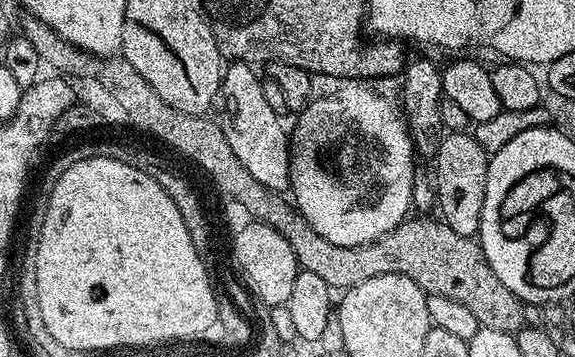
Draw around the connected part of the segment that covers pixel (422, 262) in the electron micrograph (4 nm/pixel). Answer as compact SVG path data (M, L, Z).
M25 17L19 31L27 37L27 41L31 41L35 53L39 53L42 64L48 70L49 67L53 70L50 72L61 77L94 75L104 79L104 86L113 91L113 96L126 103L131 121L156 132L161 140L174 143L174 151L181 148L193 155L193 158L200 160L212 175L216 176L221 187L233 193L238 208L245 210L246 207L253 214L250 216L254 220L271 225L276 231L283 233L283 237L287 237L287 245L295 249L300 270L316 273L323 281L327 281L329 288L348 289L363 281L371 281L371 277L395 273L411 277L411 281L415 281L415 285L419 285L419 289L423 289L426 296L438 295L451 297L451 301L459 301L459 305L464 305L482 327L516 333L526 326L526 304L517 299L515 293L511 293L511 289L507 289L507 285L499 281L499 277L495 277L476 238L459 237L459 233L455 233L447 224L436 218L433 220L425 219L429 217L409 217L370 243L350 247L332 244L327 238L321 237L307 220L298 214L294 204L284 194L259 185L259 181L255 181L255 177L251 177L251 173L247 173L247 169L239 165L239 157L231 153L231 145L227 145L224 133L217 132L209 123L186 118L182 111L167 105L167 101L158 97L155 89L151 89L151 85L147 85L147 81L143 81L143 77L139 77L137 70L129 66L129 62L123 57L97 58L90 51L71 45L66 39L59 37L55 29L32 17Z

